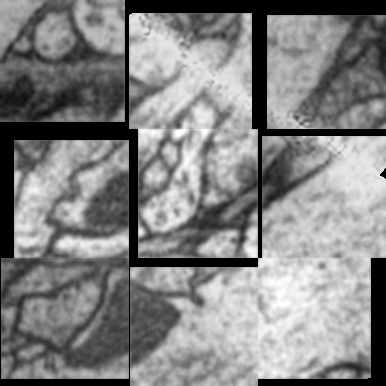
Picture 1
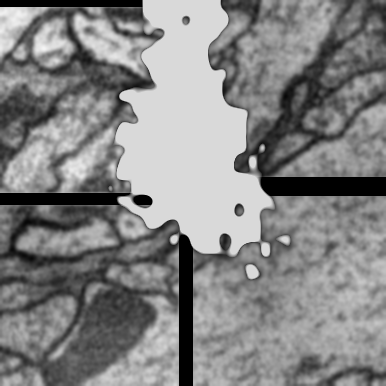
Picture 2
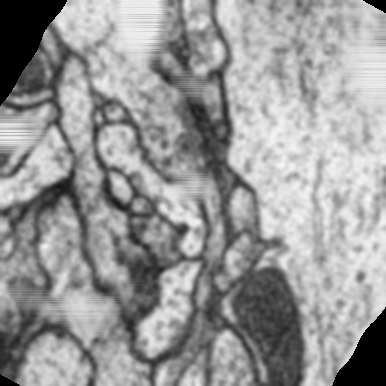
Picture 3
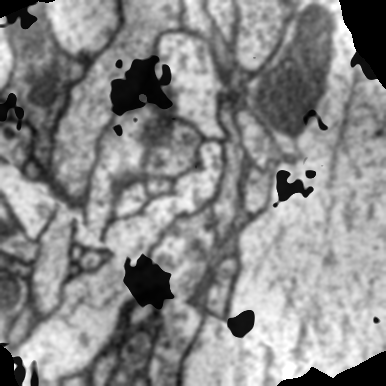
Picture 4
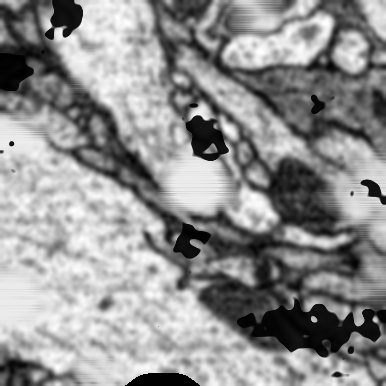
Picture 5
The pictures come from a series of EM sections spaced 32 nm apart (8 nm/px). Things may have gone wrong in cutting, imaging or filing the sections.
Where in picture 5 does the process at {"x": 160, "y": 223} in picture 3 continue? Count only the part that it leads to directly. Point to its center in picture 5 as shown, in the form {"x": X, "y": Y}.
{"x": 256, "y": 174}

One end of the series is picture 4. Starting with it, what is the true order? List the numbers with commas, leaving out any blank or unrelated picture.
4, 3, 2, 1, 5

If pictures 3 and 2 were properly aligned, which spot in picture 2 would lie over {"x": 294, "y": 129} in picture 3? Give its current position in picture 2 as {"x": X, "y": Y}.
{"x": 297, "y": 253}

